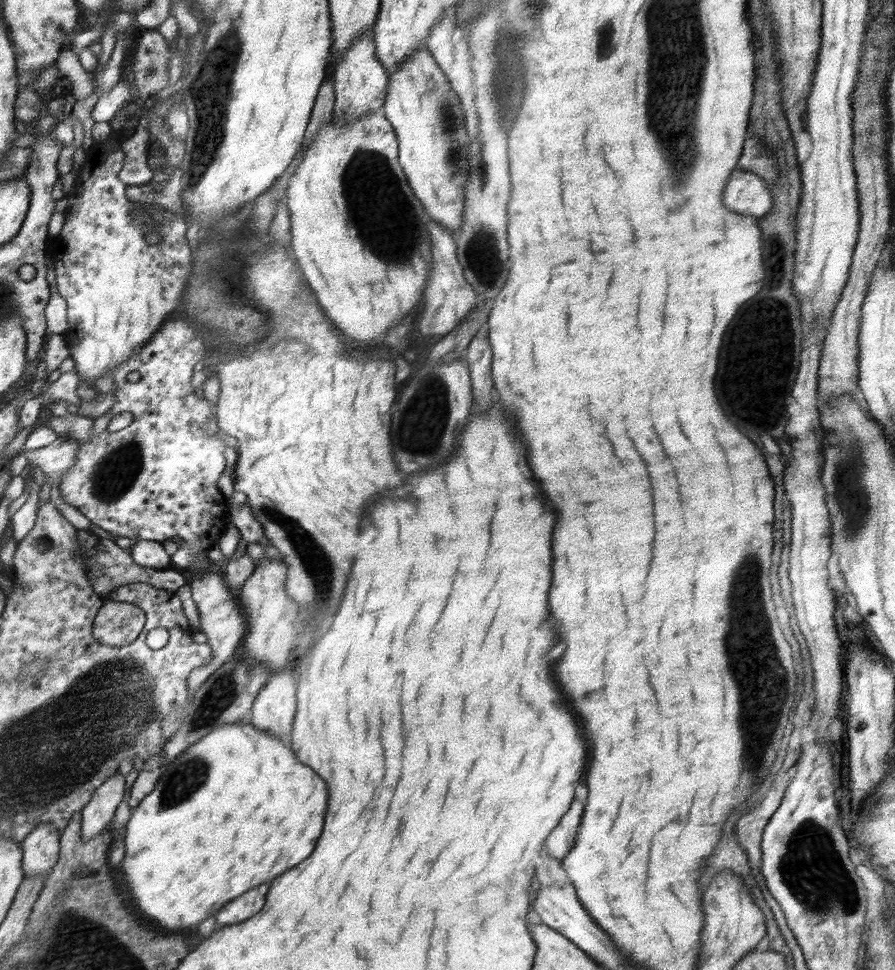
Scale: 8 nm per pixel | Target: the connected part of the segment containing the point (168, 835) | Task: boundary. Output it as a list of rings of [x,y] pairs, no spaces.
[[[249,720],[222,725],[218,729],[213,728],[200,740],[194,742],[192,746],[186,748],[186,751],[180,753],[172,763],[166,765],[164,773],[161,773],[154,789],[132,810],[125,832],[126,855],[117,869],[117,873],[120,875],[120,885],[130,890],[130,894],[134,898],[134,904],[138,906],[140,914],[144,914],[158,928],[168,930],[168,932],[188,930],[192,926],[198,926],[211,915],[215,916],[228,901],[232,901],[236,896],[248,892],[250,888],[258,886],[260,882],[272,880],[274,876],[286,872],[290,866],[294,866],[294,864],[302,862],[304,858],[308,858],[310,852],[316,846],[318,836],[322,834],[324,816],[326,816],[326,810],[328,810],[326,806],[328,806],[328,786],[326,786],[326,782],[314,772],[314,769],[298,760],[288,741],[276,737],[268,731],[262,731],[262,729],[254,727]]]

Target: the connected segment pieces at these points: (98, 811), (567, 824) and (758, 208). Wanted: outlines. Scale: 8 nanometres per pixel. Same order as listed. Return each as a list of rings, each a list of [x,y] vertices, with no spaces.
[[[119,770],[97,788],[96,794],[81,810],[84,841],[98,837],[100,832],[109,826],[118,805],[124,800],[125,788],[126,779]]]
[[[578,798],[572,800],[566,816],[562,816],[558,826],[552,830],[552,833],[548,834],[545,844],[548,848],[548,854],[552,858],[561,861],[576,844],[576,836],[578,836],[584,808],[586,808],[586,800],[578,800]]]
[[[735,167],[728,179],[722,199],[728,209],[759,218],[766,215],[773,206],[767,180],[738,167]]]

